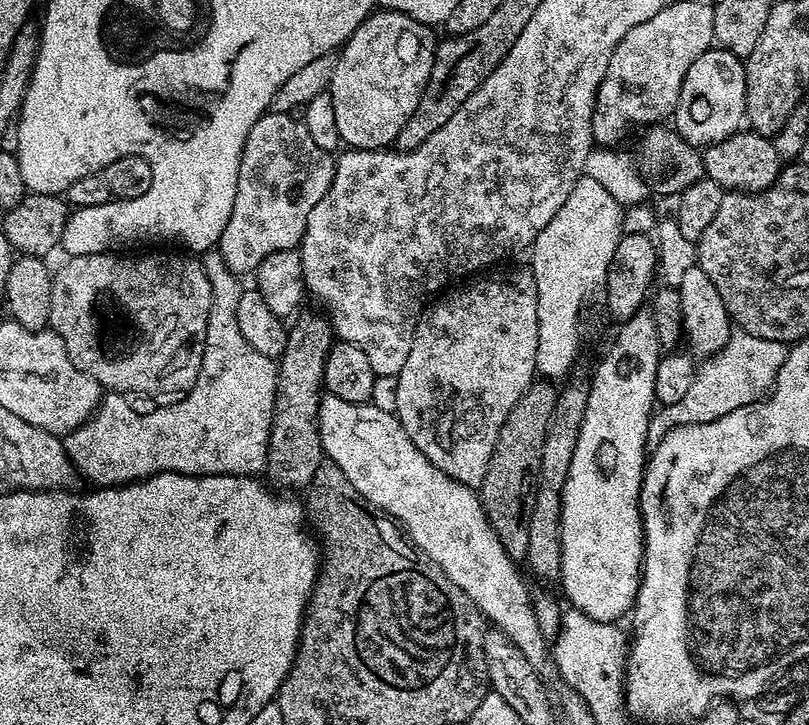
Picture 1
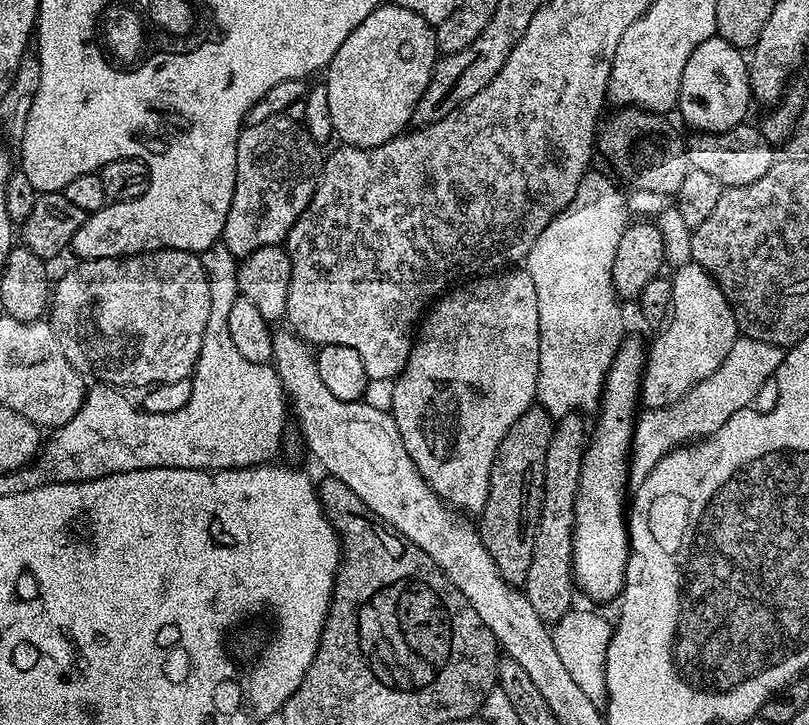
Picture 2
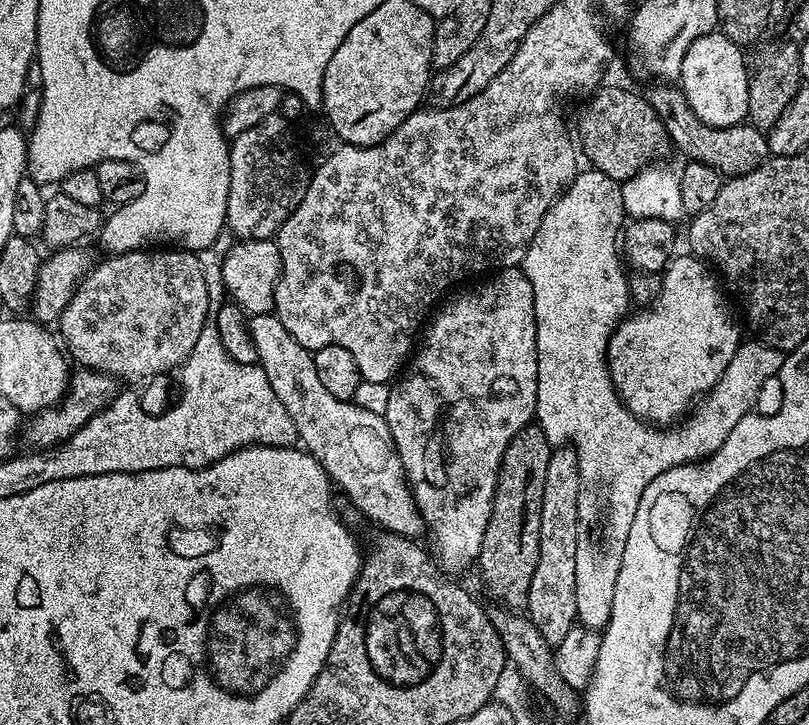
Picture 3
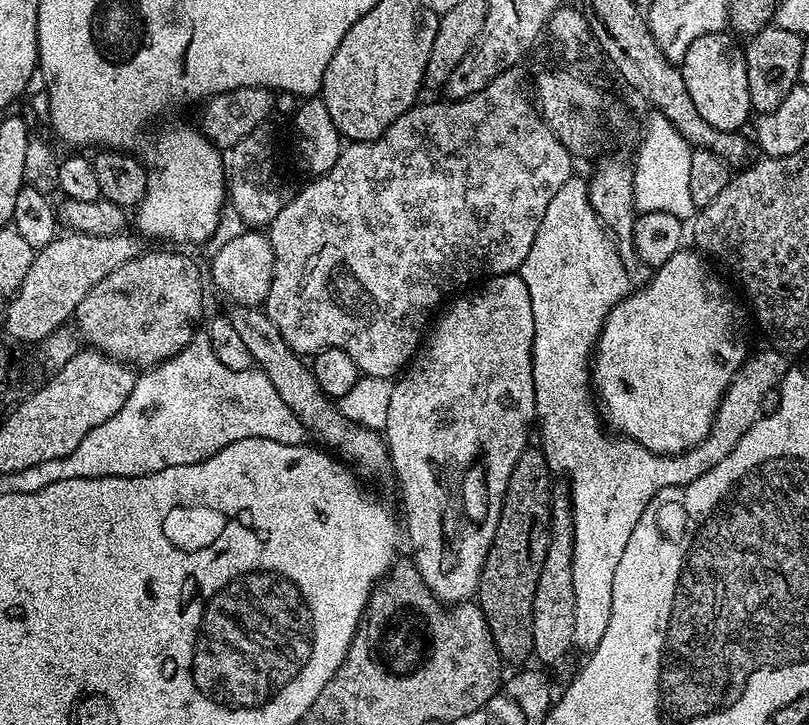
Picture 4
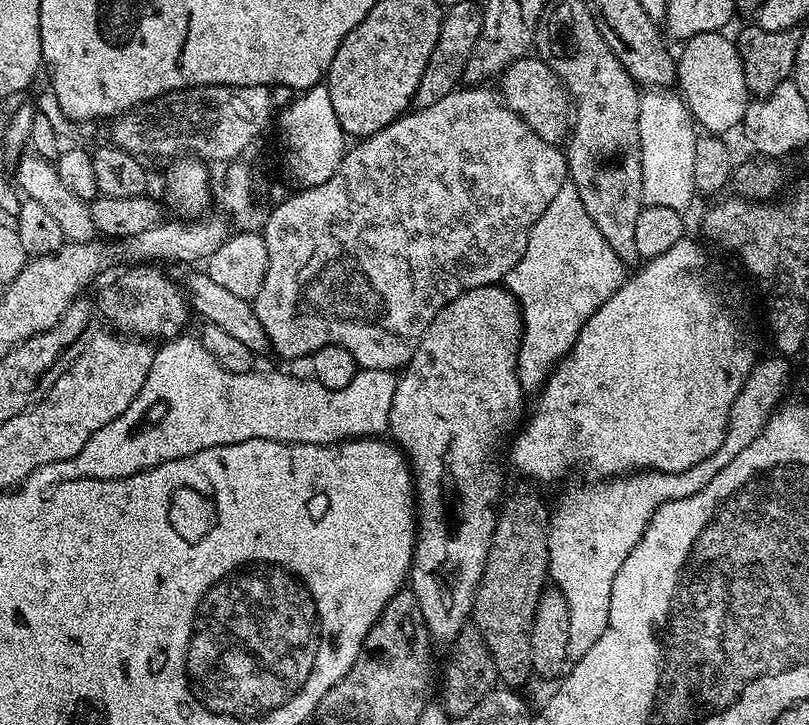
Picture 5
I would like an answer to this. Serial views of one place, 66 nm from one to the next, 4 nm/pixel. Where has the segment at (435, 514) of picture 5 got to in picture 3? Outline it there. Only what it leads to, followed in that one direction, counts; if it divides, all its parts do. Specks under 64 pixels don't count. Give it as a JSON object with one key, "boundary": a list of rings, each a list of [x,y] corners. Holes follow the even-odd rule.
{"boundary":[[[519,267],[502,268],[495,274],[489,275],[487,278],[481,279],[473,288],[468,288],[465,292],[460,292],[430,323],[423,329],[422,339],[419,341],[418,347],[415,349],[414,355],[407,361],[406,367],[403,369],[402,375],[389,387],[390,402],[386,402],[386,410],[384,411],[384,421],[390,426],[390,434],[394,438],[394,446],[398,450],[398,458],[402,458],[402,466],[404,467],[404,479],[407,480],[409,486],[412,488],[412,497],[416,500],[416,505],[420,511],[420,516],[424,519],[427,531],[432,531],[432,548],[434,553],[434,560],[441,572],[445,574],[456,574],[452,572],[464,572],[468,567],[475,565],[480,558],[480,551],[482,550],[482,534],[486,534],[486,522],[490,522],[490,514],[494,506],[494,490],[498,482],[498,474],[500,473],[500,463],[506,454],[506,446],[510,446],[510,442],[515,438],[519,432],[533,423],[536,414],[536,395],[538,394],[538,362],[536,361],[536,315],[534,314],[534,286],[530,286],[530,282],[526,278],[526,274]]]}

